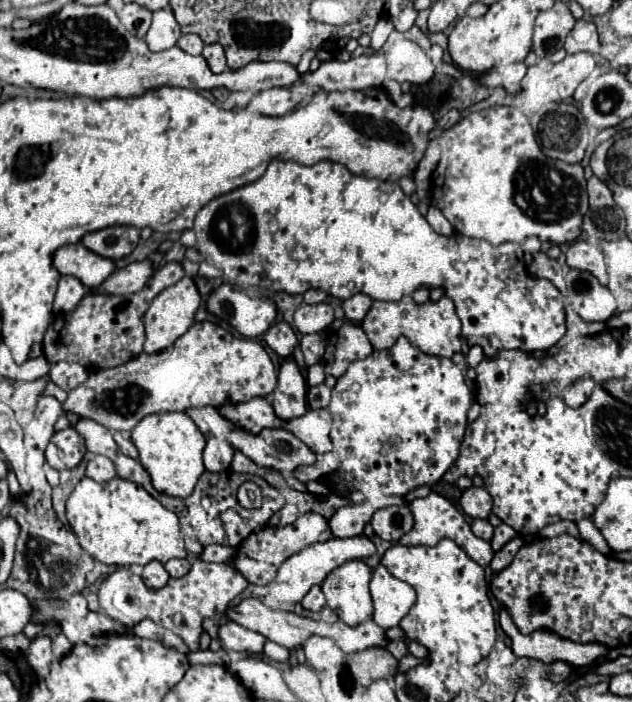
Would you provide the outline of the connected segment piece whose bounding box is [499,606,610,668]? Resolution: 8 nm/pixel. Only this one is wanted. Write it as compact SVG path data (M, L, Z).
M505 607L499 611L499 624L512 640L512 650L516 656L526 656L540 660L544 664L552 664L554 660L564 660L568 664L574 664L576 668L590 666L594 660L606 656L610 652L608 646L588 642L578 644L572 640L566 640L550 630L534 630L532 634L524 636L516 628Z

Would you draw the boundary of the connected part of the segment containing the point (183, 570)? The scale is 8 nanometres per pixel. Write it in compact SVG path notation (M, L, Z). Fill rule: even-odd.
M174 558L174 560L168 560L168 562L164 564L164 568L168 570L168 574L170 574L172 578L182 578L182 576L186 576L188 570L190 570L190 560L188 560L188 558Z

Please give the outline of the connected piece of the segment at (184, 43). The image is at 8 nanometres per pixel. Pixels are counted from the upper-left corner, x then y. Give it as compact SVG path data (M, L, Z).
M182 34L180 40L178 40L178 48L198 56L202 52L202 48L204 48L204 42L196 34Z

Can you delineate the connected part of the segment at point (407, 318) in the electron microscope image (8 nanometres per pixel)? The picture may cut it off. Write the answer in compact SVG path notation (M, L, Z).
M404 296L398 302L380 302L374 300L370 312L362 320L362 330L366 332L368 340L376 350L386 350L392 348L392 344L398 340L398 336L406 336L418 350L430 354L430 356L446 356L450 358L452 354L462 350L462 338L460 330L462 324L456 316L454 302L448 296L442 296L438 302L424 302L416 304L412 296Z

